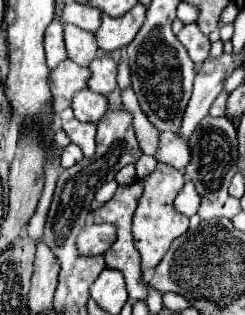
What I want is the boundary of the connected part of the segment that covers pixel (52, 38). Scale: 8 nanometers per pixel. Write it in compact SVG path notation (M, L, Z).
M52 21L50 27L46 29L44 35L44 49L46 49L46 61L48 61L48 69L56 69L58 63L66 61L66 45L64 45L64 37L62 37L62 23L60 21Z

